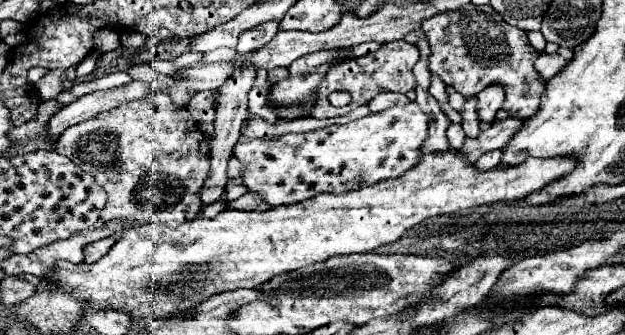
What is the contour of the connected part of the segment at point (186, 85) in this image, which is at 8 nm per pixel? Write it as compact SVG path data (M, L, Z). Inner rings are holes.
M211 63L211 65L199 65L187 71L181 71L181 81L177 81L173 87L167 87L171 93L171 99L181 107L185 107L195 91L207 91L207 89L219 89L221 83L229 77L229 63Z

